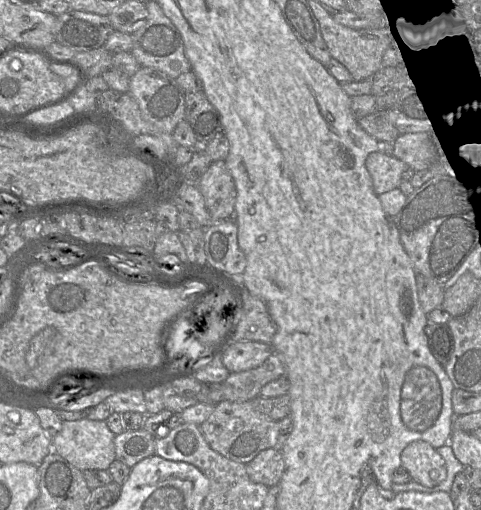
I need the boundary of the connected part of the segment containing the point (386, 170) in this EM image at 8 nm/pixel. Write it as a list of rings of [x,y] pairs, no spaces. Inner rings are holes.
[[[381,152],[372,153],[366,164],[379,196],[399,189],[405,173],[410,169],[401,159]]]

